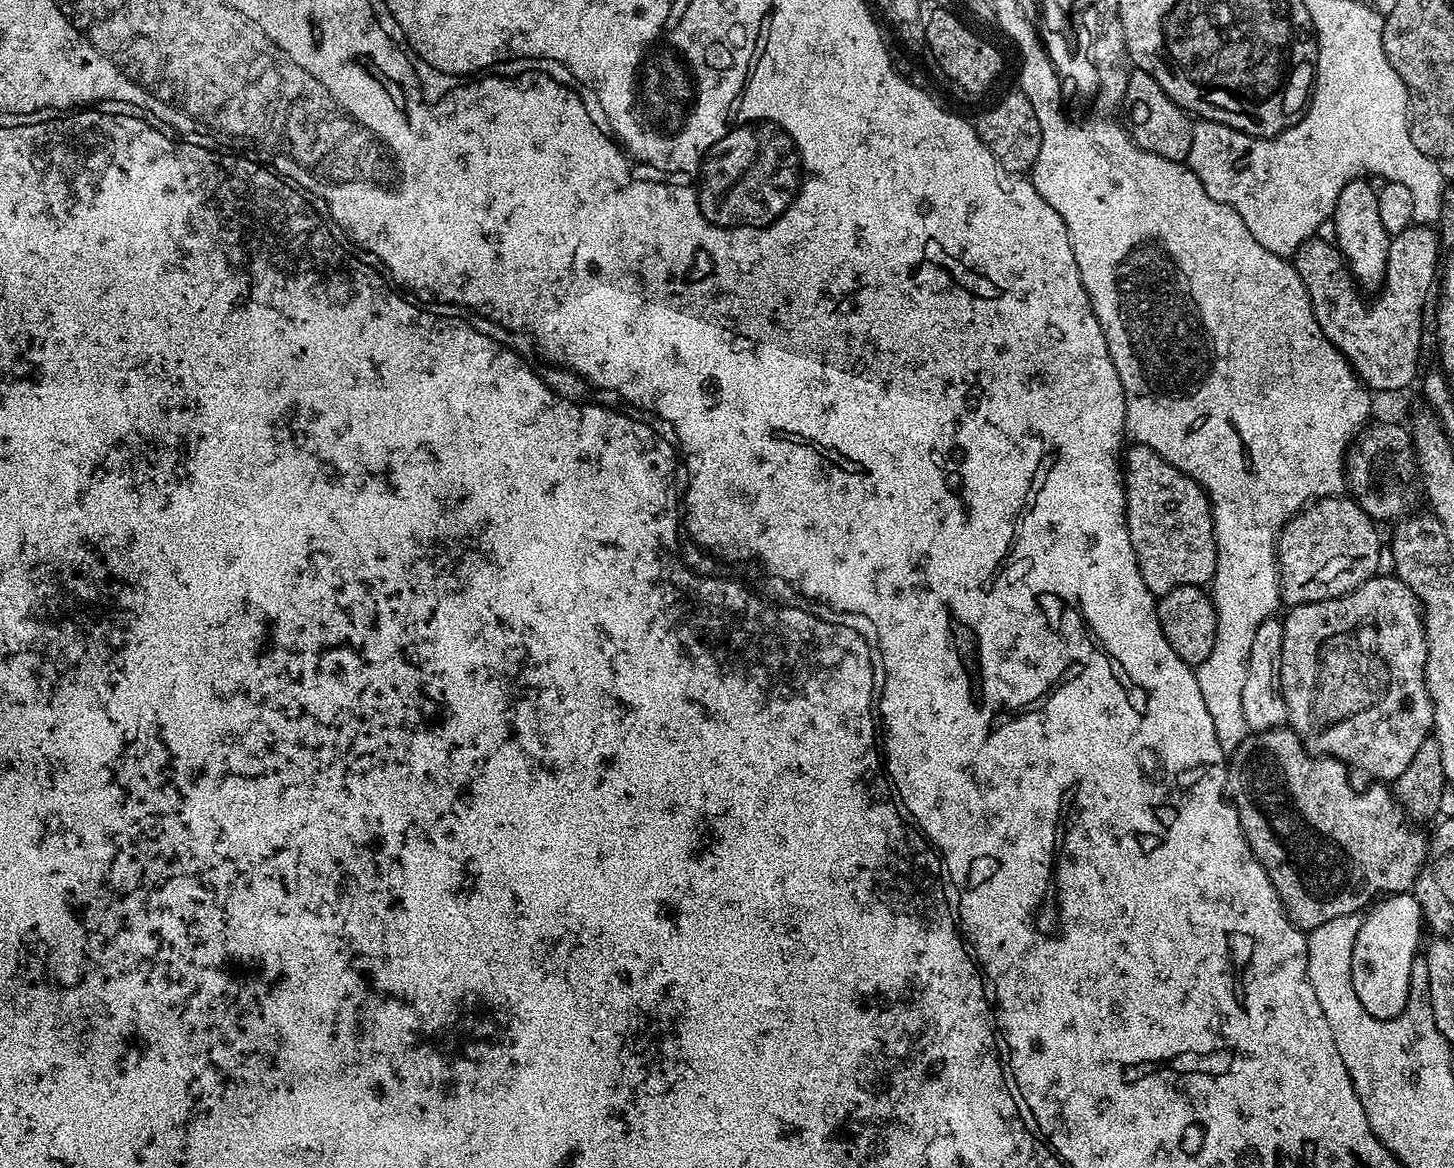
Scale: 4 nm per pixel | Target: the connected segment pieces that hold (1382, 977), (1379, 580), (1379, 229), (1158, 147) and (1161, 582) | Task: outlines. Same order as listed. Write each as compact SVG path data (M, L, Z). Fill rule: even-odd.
M1408 892L1389 894L1383 897L1379 902L1373 903L1371 907L1367 909L1362 926L1358 930L1358 938L1354 938L1354 954L1352 955L1352 985L1354 986L1354 994L1358 994L1358 1002L1362 1002L1366 1014L1379 1016L1382 1020L1392 1020L1408 1005L1408 995L1410 994L1410 966L1414 966L1414 962L1418 959L1416 947L1420 944L1420 932L1422 936L1422 929L1424 927L1424 917L1420 915L1420 903L1416 901L1415 895L1409 894Z
M1377 574L1364 584L1359 584L1352 592L1344 596L1335 596L1329 600L1319 600L1309 604L1293 604L1282 616L1284 633L1282 634L1282 666L1280 667L1280 689L1288 711L1287 727L1298 734L1304 744L1304 749L1314 756L1332 756L1347 764L1349 769L1365 772L1376 782L1393 782L1406 770L1413 761L1419 746L1430 736L1432 731L1432 703L1426 690L1426 654L1428 643L1424 633L1424 617L1420 601L1416 595L1405 586L1395 575L1383 576Z
M1361 178L1342 186L1342 194L1338 194L1338 202L1332 211L1330 228L1336 231L1334 243L1348 265L1352 279L1365 293L1376 294L1384 287L1392 236L1386 226L1382 226L1382 218L1378 214L1377 189L1368 184L1371 183Z
M1139 70L1127 73L1122 85L1122 112L1128 115L1126 127L1132 141L1150 154L1158 154L1167 160L1187 161L1190 154L1190 138L1193 121L1189 113L1179 108L1168 97L1166 90L1150 78L1150 74Z
M1132 444L1122 456L1122 475L1124 477L1124 506L1128 509L1128 533L1134 546L1134 554L1138 562L1138 570L1142 574L1142 582L1151 590L1152 595L1159 598L1178 586L1191 584L1207 585L1216 569L1216 543L1214 542L1214 526L1212 525L1212 503L1207 494L1194 478L1190 478L1182 470L1170 466L1150 446Z

